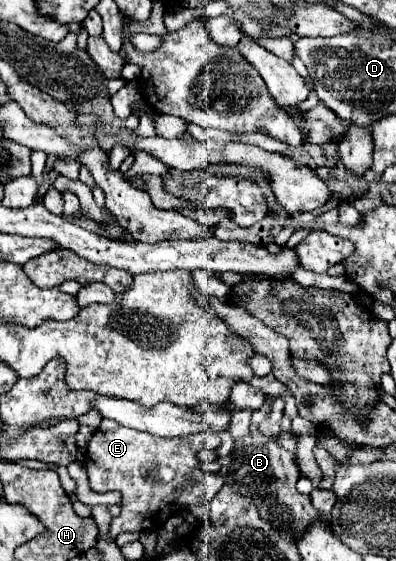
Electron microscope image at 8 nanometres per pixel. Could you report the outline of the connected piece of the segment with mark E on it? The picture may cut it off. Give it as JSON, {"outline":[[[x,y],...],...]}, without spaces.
{"outline":[[[102,419],[88,443],[88,461],[92,461],[92,465],[86,465],[86,471],[92,491],[118,491],[122,495],[122,513],[112,517],[108,525],[110,541],[122,531],[158,531],[172,515],[166,513],[166,505],[207,504],[224,485],[219,473],[200,471],[200,463],[192,449],[176,449],[176,441],[180,443],[176,437],[156,437],[122,427],[112,419]]]}

